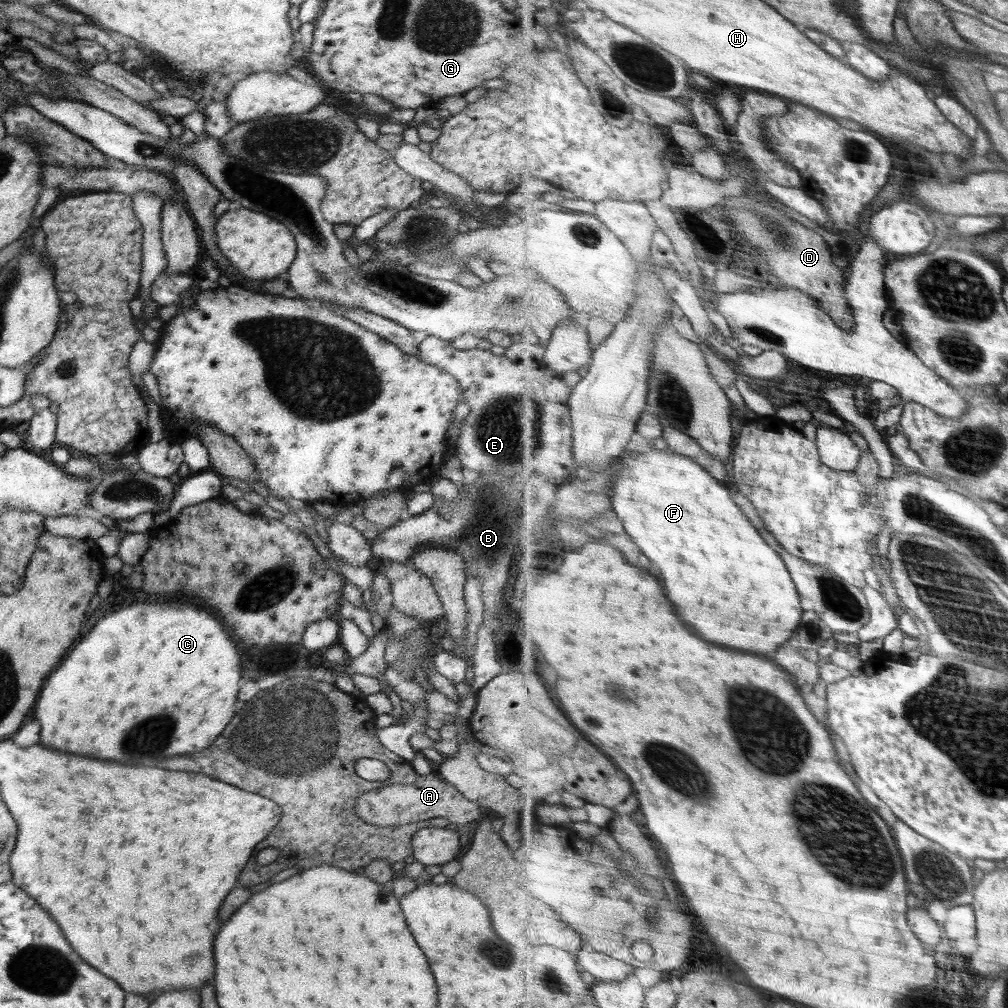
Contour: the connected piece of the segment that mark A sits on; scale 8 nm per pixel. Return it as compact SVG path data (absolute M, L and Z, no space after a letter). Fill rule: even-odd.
M435 768L428 775L417 774L416 780L411 784L389 783L388 786L373 788L356 799L354 808L358 818L367 824L382 827L442 817L460 828L466 828L472 820L479 819L489 812L478 803L466 799L455 786L443 780Z

